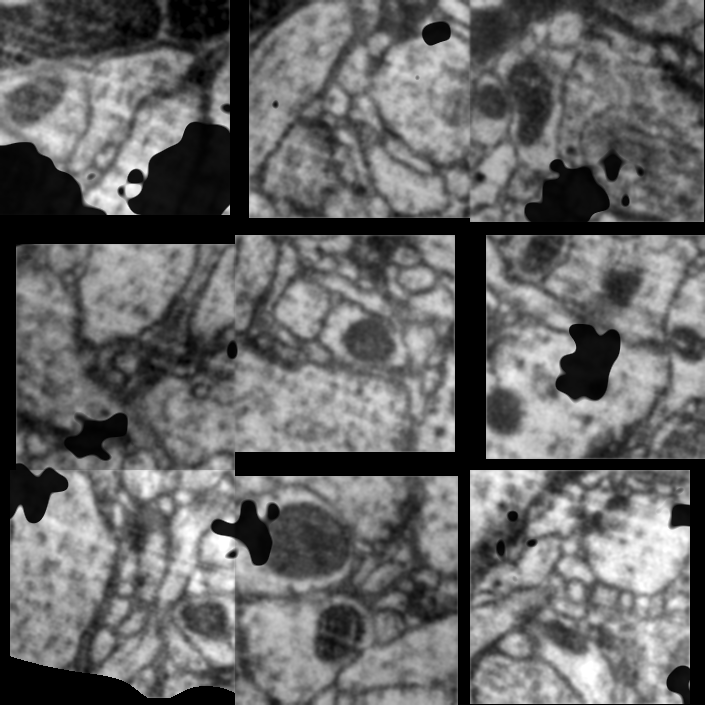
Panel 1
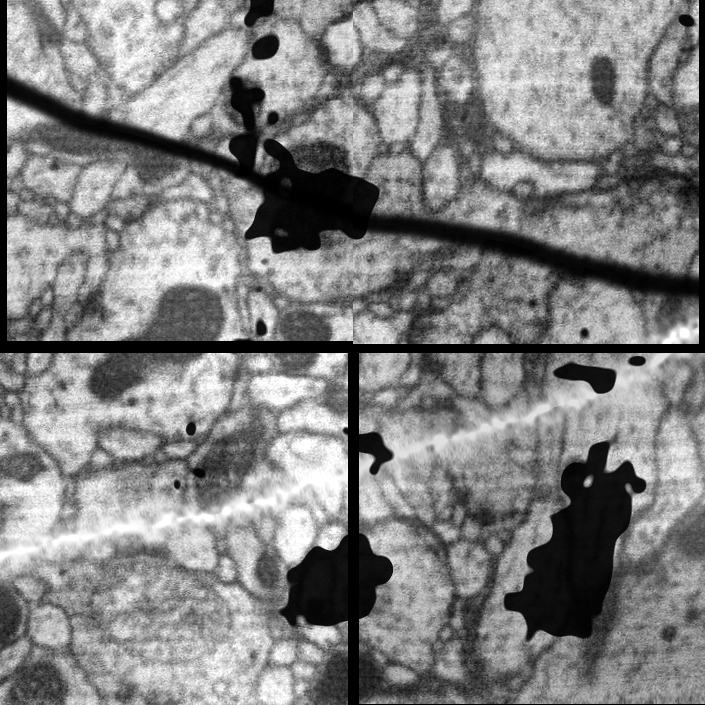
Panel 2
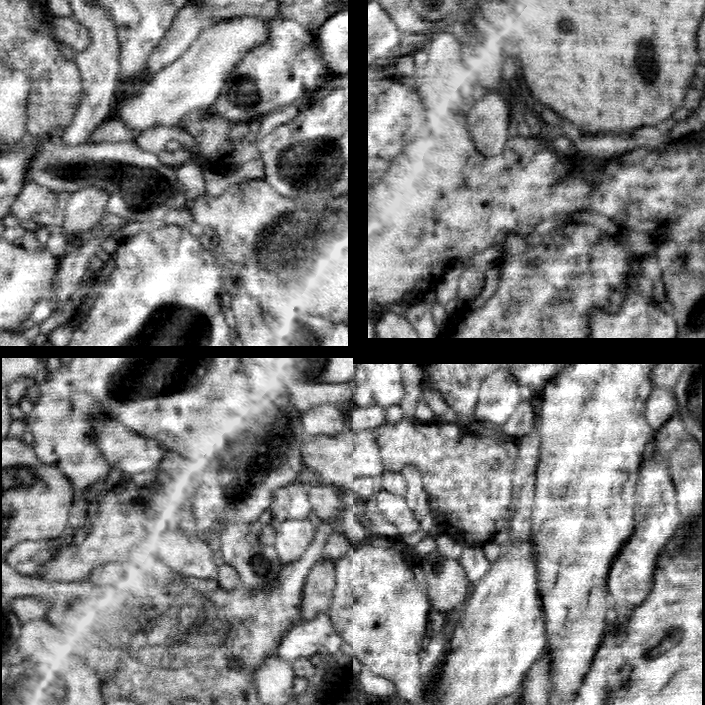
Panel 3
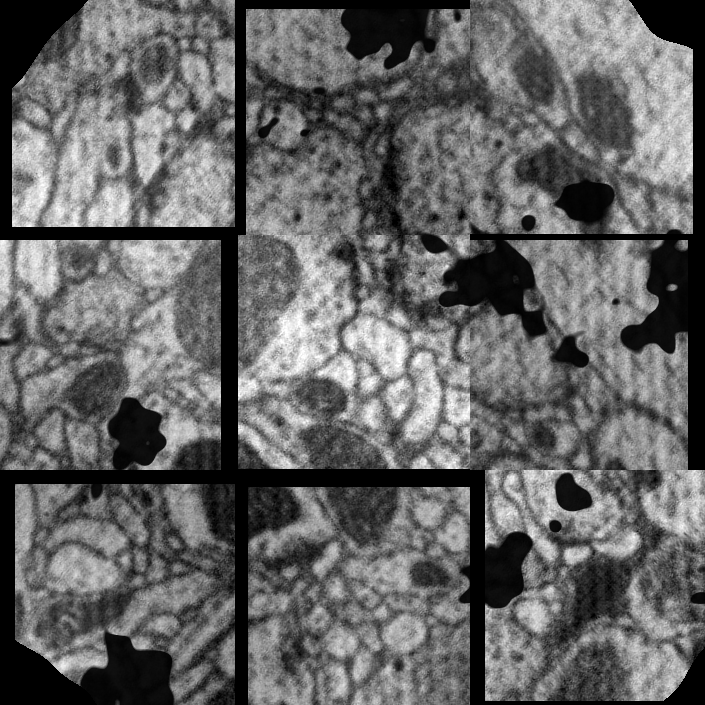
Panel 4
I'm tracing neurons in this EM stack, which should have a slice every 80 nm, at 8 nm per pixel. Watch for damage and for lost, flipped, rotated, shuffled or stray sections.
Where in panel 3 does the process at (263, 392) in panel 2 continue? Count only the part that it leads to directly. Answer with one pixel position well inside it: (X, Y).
(304, 396)

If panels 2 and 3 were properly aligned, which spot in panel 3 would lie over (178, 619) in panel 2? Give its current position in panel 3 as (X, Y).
(176, 628)

